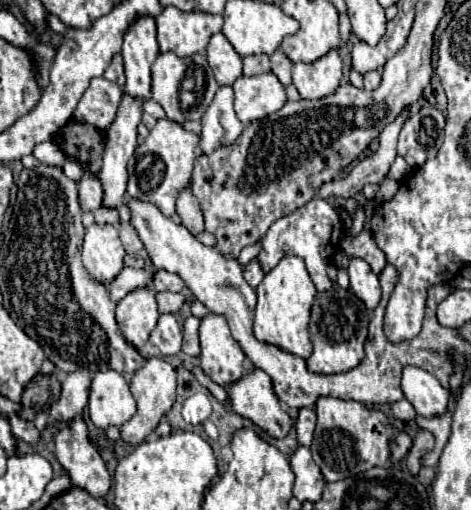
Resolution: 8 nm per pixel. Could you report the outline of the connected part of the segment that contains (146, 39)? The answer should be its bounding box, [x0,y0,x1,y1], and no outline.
[122,16,158,102]

